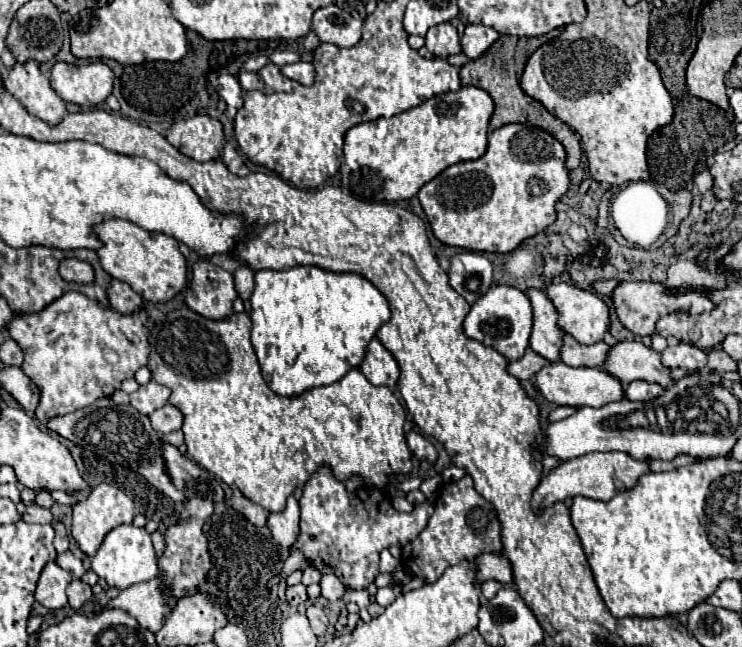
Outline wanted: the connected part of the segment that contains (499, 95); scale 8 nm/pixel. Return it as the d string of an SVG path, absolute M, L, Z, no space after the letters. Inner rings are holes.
M554 29L549 34L543 36L535 36L535 38L519 38L516 36L501 36L481 58L477 60L469 60L463 68L461 68L461 84L463 86L477 86L481 90L485 90L493 102L495 102L495 112L491 116L489 122L489 130L501 128L505 124L531 124L537 128L547 130L549 134L553 134L567 150L567 170L573 170L579 166L581 162L581 144L579 144L579 134L573 132L565 122L561 122L557 116L553 116L547 108L543 108L541 102L533 100L531 96L527 96L520 86L520 77L524 71L529 56L545 42L550 42L558 38L561 29Z

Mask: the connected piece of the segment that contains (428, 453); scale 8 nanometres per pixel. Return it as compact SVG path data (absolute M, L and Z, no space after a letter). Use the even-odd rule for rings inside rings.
M411 430L411 432L407 432L407 444L409 444L409 450L413 452L415 458L427 460L427 462L435 464L435 460L437 460L437 450L435 450L435 446L429 442L429 438L425 438L423 434Z

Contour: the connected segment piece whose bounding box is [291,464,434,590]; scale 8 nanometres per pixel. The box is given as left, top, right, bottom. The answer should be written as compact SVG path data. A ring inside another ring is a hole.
M321 466L303 488L299 500L301 530L291 550L301 550L309 564L321 574L333 572L345 588L365 590L379 576L379 552L391 544L407 544L419 534L434 512L434 505L425 501L422 512L401 514L393 508L391 496L375 486L349 492L331 472L331 466Z

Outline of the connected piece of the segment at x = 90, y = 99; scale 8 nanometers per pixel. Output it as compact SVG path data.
M101 60L85 64L55 62L51 68L51 86L65 100L83 108L103 102L113 90L115 74Z

